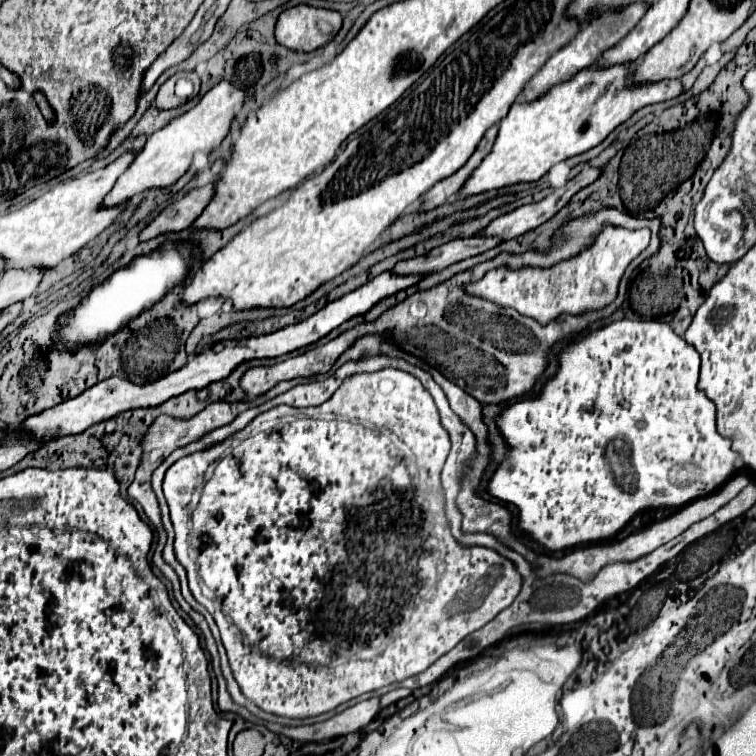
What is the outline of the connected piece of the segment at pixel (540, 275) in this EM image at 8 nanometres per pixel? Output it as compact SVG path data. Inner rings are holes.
M603 226L603 230L593 238L593 242L583 248L579 254L565 258L551 268L541 268L541 266L523 266L523 268L511 268L511 266L499 266L487 272L487 280L483 284L483 278L471 284L465 284L465 292L473 294L477 298L485 298L489 302L497 302L499 306L505 308L515 308L523 316L531 316L537 322L551 322L553 318L559 318L561 314L585 314L593 310L603 310L617 298L617 288L621 282L621 276L625 274L627 266L649 246L651 242L651 230L641 228L641 230L629 230L623 226Z

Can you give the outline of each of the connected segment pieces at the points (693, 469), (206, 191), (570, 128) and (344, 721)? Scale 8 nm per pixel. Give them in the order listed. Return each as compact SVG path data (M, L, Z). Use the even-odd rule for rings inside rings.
M617 320L617 322L613 322L613 324L609 324L605 328L599 328L599 330L591 332L589 336L585 336L579 342L569 344L559 354L559 362L561 362L561 368L559 368L557 376L545 384L541 396L525 400L525 402L517 402L517 404L509 406L507 410L503 410L499 414L497 424L499 424L499 430L501 430L503 438L511 446L511 452L501 462L501 466L493 474L493 478L489 482L489 488L487 488L501 502L515 504L519 508L519 526L521 526L521 530L527 532L539 544L543 544L545 550L565 550L565 548L579 546L583 542L597 542L595 540L597 530L599 530L599 542L609 540L639 510L643 510L643 508L661 508L661 506L683 506L683 504L687 504L687 502L691 502L695 498L711 494L713 488L721 486L723 482L727 482L737 472L739 454L731 450L729 438L725 438L725 436L721 436L717 432L715 406L697 388L699 364L701 364L699 354L697 354L697 350L693 350L693 346L689 346L689 342L685 342L683 336L675 334L669 324L659 322L659 320L649 320L649 322L645 322L645 320ZM691 474L693 474L693 482L673 482L671 480L671 476L681 476L681 480L685 480L685 476L691 476Z
M215 182L195 188L195 190L187 192L183 198L171 202L155 220L151 220L147 224L147 228L141 232L139 240L149 240L149 238L155 238L157 234L177 232L177 230L191 226L201 216L205 206L209 204L209 198L213 198L213 186L215 186Z
M597 62L579 70L569 82L553 86L549 94L535 98L533 102L517 100L505 120L495 140L493 150L485 156L481 166L471 174L471 178L461 188L459 196L479 194L491 188L509 186L515 182L539 180L553 164L587 152L607 138L607 134L623 124L635 110L677 98L681 94L680 79L665 79L659 82L631 82L633 64L613 64L599 66Z
M369 698L363 702L357 702L355 706L345 708L343 712L335 714L333 718L313 724L313 726L297 726L297 728L275 728L271 732L279 734L277 730L281 730L281 736L287 736L291 740L297 742L321 742L327 738L335 738L335 736L345 736L349 732L357 732L363 726L367 726L373 716L379 710L379 698Z

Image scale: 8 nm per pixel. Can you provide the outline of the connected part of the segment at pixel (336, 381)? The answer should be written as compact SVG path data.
M349 362L347 366L343 364L335 376L329 376L327 380L323 382L307 382L307 384L299 384L283 394L279 394L277 398L265 402L267 410L277 406L277 404L289 404L289 406L295 406L295 408L307 408L307 406L319 406L323 404L341 384L341 380L349 374L357 374L357 370L351 370L349 368Z

